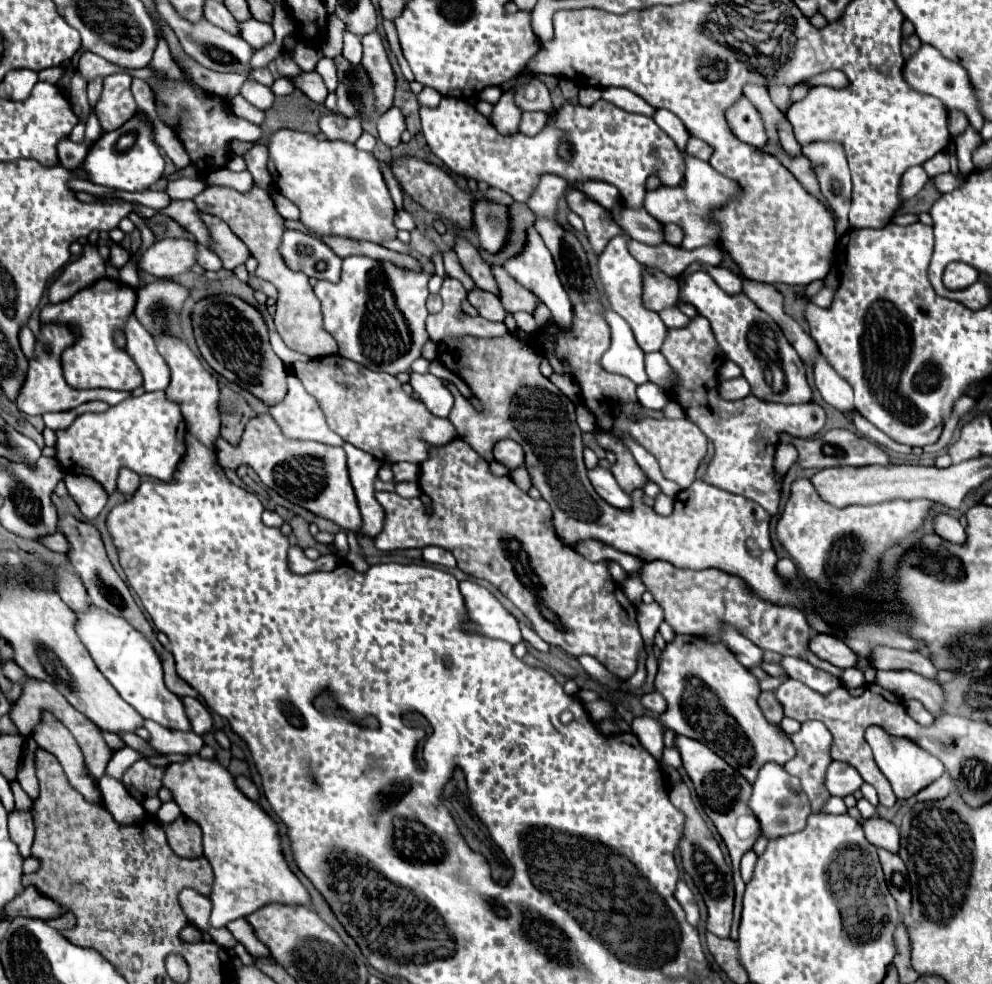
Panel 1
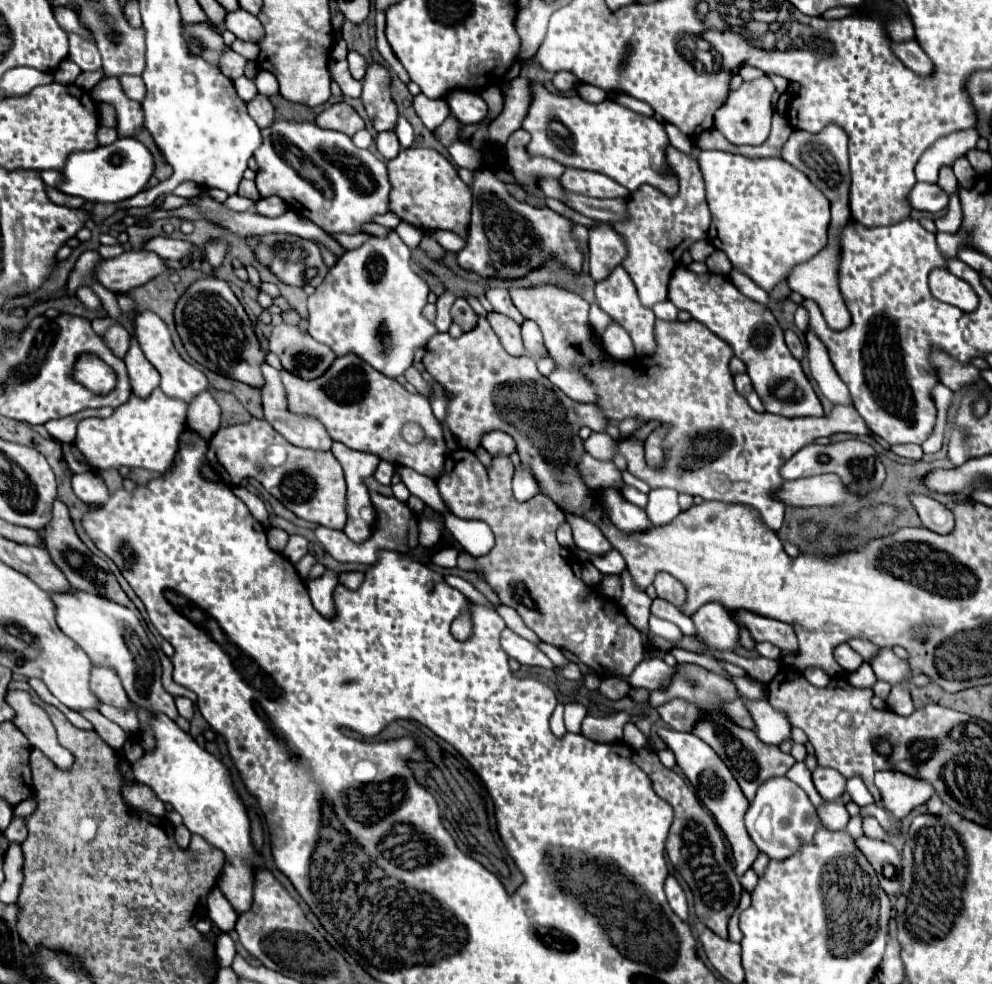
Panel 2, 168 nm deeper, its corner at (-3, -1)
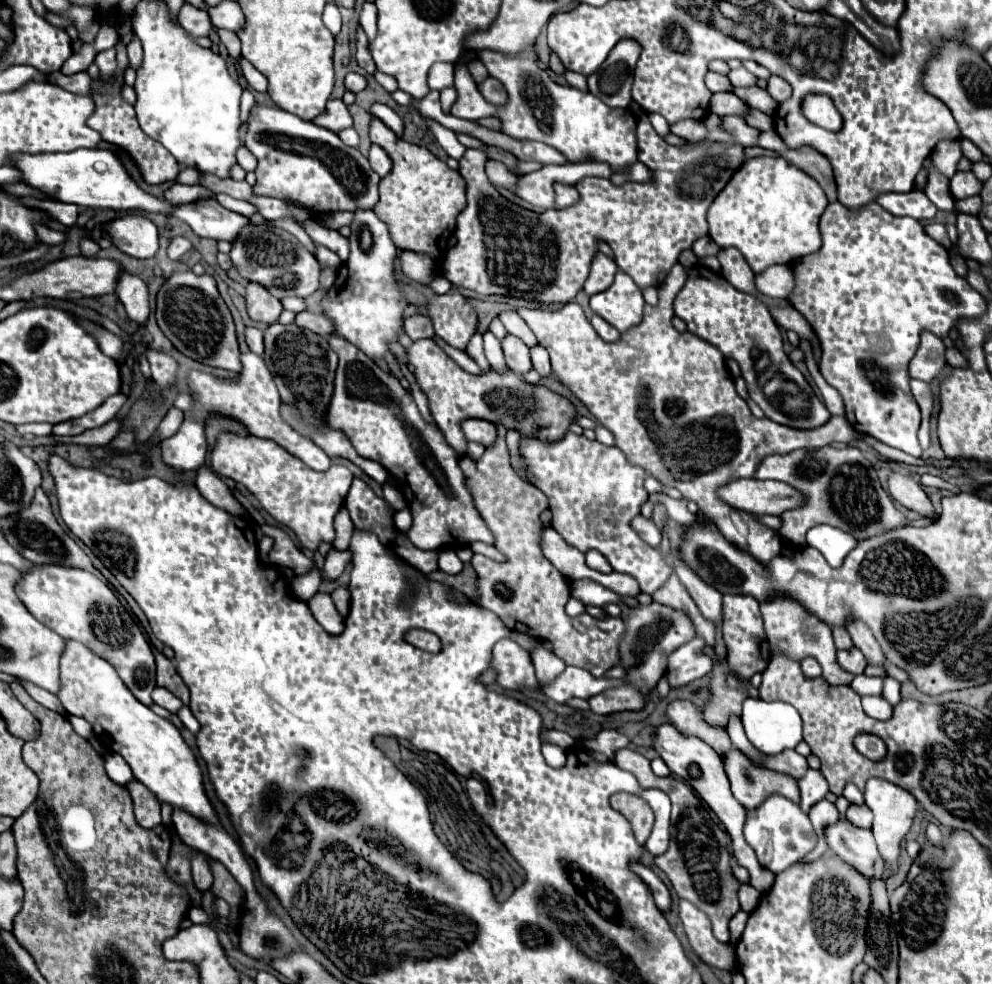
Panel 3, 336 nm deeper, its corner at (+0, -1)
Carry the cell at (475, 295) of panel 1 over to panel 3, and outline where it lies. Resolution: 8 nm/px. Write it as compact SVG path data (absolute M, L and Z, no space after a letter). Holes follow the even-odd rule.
M508 335L504 341L502 341L502 349L504 349L504 357L506 357L506 363L508 367L522 375L522 373L528 373L532 369L532 361L530 361L530 349L514 335Z

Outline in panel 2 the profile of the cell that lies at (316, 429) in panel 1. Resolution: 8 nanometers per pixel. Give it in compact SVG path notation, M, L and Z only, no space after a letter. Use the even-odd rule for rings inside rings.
M263 365L265 375L265 387L263 393L263 409L265 419L293 445L305 447L305 449L321 449L327 451L333 445L333 439L329 437L325 425L321 421L315 421L313 417L299 417L297 413L289 413L287 409L287 393L283 389L283 383L279 381L279 371L271 365Z

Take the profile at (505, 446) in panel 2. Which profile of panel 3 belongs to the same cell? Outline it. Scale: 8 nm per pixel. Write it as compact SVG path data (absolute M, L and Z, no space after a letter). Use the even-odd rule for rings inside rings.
M466 419L462 421L462 431L468 441L478 441L486 447L490 447L496 441L496 427L490 421L484 419Z

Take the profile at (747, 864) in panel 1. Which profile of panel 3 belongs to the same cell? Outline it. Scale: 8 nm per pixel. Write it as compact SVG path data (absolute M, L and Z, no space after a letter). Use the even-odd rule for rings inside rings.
M742 885L740 891L738 891L738 899L740 899L740 907L746 911L746 913L752 913L752 909L756 909L758 901L760 901L760 893L752 887L752 885Z

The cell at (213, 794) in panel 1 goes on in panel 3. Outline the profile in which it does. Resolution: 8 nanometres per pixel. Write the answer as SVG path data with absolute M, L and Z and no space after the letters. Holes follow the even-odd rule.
M66 641L60 659L60 691L56 697L66 713L86 719L96 737L100 737L114 753L124 757L136 779L144 783L158 801L180 807L202 821L218 823L216 813L204 795L202 771L180 731L168 719L154 715L146 705L142 705L108 661L94 655L78 641Z

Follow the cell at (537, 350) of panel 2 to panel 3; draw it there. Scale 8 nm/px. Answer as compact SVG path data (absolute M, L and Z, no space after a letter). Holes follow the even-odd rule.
M536 345L534 349L530 349L532 355L532 365L534 369L542 375L542 377L550 377L550 359L548 359L548 351L544 351L542 345Z

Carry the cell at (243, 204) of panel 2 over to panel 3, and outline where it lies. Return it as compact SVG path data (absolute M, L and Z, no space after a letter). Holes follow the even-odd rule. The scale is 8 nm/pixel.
M256 103L250 109L250 115L246 121L244 145L258 159L258 167L256 167L258 183L254 187L254 193L258 195L290 199L292 203L304 205L308 211L314 209L312 215L324 215L324 213L336 213L336 211L356 211L360 207L372 209L378 201L380 177L372 171L368 159L358 149L344 145L336 133L324 127L318 127L314 123L308 123L278 107L266 107L266 105Z

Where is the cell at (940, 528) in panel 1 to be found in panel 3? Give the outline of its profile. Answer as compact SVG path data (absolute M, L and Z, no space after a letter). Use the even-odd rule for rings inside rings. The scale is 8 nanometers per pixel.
M892 473L888 477L888 491L906 509L918 511L920 515L930 517L930 519L936 517L934 511L932 511L932 503L928 499L928 495L924 493L922 485L918 481L914 481L912 477L906 477L906 475L900 475L900 473Z

